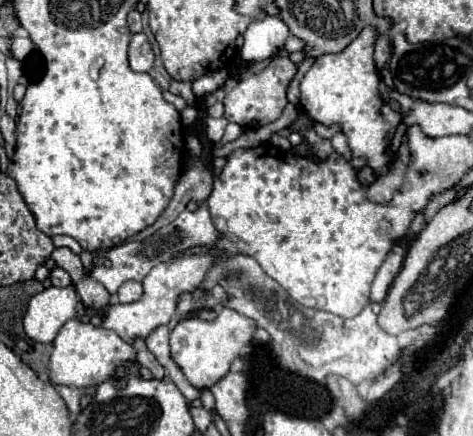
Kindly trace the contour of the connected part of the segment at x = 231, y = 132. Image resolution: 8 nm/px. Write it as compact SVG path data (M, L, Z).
M228 124L226 126L226 132L224 132L224 136L222 136L222 139L220 142L214 144L214 148L220 148L220 146L224 146L224 144L228 144L228 142L232 142L232 140L236 140L238 136L242 134L242 128L238 126L238 124Z

